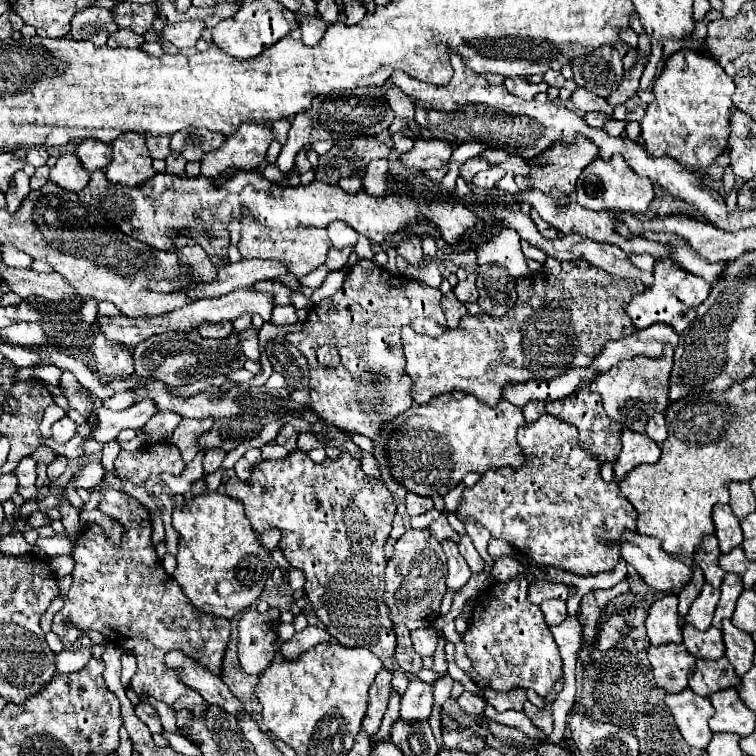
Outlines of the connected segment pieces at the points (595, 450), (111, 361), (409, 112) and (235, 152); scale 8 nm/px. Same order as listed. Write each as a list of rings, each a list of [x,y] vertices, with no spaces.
[[[583,387],[581,391],[575,391],[575,395],[569,395],[567,399],[561,399],[561,401],[555,401],[555,403],[547,403],[545,411],[549,415],[559,417],[565,423],[571,423],[573,427],[577,427],[581,445],[589,453],[595,455],[595,461],[599,461],[599,463],[605,463],[605,461],[615,463],[617,461],[619,451],[621,451],[619,425],[607,417],[599,395],[595,395],[589,387]]]
[[[95,335],[89,343],[89,351],[95,357],[95,371],[101,385],[109,385],[111,381],[125,381],[133,371],[133,355],[127,347],[119,347],[117,343],[107,343],[103,335]]]
[[[385,87],[385,95],[387,95],[387,101],[391,105],[391,109],[395,111],[397,117],[403,117],[403,119],[409,119],[409,127],[415,129],[415,107],[411,103],[411,99],[399,89],[399,87]]]
[[[245,123],[235,135],[227,137],[219,149],[205,153],[201,159],[201,175],[217,177],[227,167],[257,169],[273,139],[269,123]]]

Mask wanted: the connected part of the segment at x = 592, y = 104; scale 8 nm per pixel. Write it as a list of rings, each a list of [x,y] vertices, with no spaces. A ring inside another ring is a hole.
[[[583,87],[573,91],[571,103],[583,113],[591,113],[593,111],[593,113],[603,113],[607,119],[613,119],[613,107],[607,105],[607,101],[603,97],[595,95],[595,93],[589,93]]]

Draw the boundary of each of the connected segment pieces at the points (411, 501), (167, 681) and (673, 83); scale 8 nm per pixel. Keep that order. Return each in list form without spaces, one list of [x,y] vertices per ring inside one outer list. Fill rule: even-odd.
[[[407,493],[405,503],[407,503],[407,513],[411,517],[413,515],[421,515],[421,513],[425,513],[425,511],[429,511],[433,507],[433,501],[429,497],[419,497],[415,493]]]
[[[99,485],[97,489],[101,491],[97,507],[123,525],[125,533],[119,547],[107,541],[99,525],[79,533],[73,549],[73,583],[65,595],[65,607],[53,619],[53,631],[59,635],[63,647],[73,645],[83,633],[95,629],[123,651],[131,651],[139,665],[131,679],[131,689],[139,697],[147,695],[165,701],[175,711],[177,727],[181,729],[191,717],[203,717],[207,701],[197,691],[183,685],[177,679],[177,673],[165,665],[163,657],[167,651],[179,649],[205,665],[211,673],[219,675],[231,623],[229,619],[195,611],[175,579],[165,573],[155,547],[151,545],[149,511],[139,501],[113,487]],[[65,621],[69,621],[69,625],[65,625]]]
[[[683,47],[667,57],[663,71],[653,85],[655,99],[641,119],[641,135],[649,155],[669,155],[687,169],[709,167],[727,145],[733,91],[733,79],[707,51]]]

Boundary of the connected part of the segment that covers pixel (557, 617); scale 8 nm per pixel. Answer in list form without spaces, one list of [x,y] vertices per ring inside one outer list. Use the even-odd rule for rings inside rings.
[[[547,599],[547,603],[541,603],[539,607],[547,619],[547,625],[559,625],[567,619],[567,607],[561,599]]]

